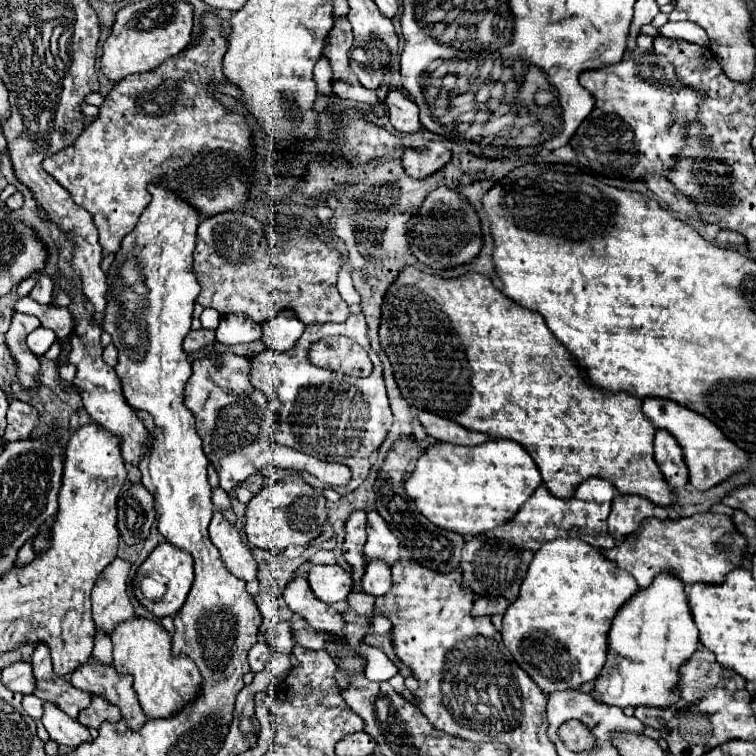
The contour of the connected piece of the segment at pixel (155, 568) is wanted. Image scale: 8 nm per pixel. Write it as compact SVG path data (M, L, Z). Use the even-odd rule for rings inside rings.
M161 542L161 544L147 556L147 560L139 566L137 576L135 576L135 580L133 580L133 594L135 594L135 598L139 600L139 604L141 604L143 608L147 608L153 616L165 618L165 616L175 616L175 612L183 606L183 602L185 602L185 598L187 598L187 594L189 594L189 590L191 590L191 584L193 584L193 558L191 558L185 550L181 550L181 548L177 548L177 546L169 544L169 542ZM155 572L157 572L157 574L163 574L163 576L169 580L169 584L167 584L167 594L165 594L161 600L151 602L151 600L143 598L143 594L141 594L141 590L139 590L139 578L145 578L145 576L155 574Z

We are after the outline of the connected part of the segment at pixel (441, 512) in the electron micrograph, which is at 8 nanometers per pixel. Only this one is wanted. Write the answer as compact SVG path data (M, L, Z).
M489 440L471 448L437 442L421 454L405 492L429 522L461 536L477 536L511 522L541 484L533 458L513 440Z

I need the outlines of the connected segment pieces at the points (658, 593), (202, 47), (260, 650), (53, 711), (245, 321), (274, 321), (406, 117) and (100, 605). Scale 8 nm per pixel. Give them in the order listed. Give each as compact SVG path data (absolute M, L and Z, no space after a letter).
M657 576L647 590L639 590L615 616L611 632L609 632L609 652L607 662L595 680L593 698L607 706L617 708L637 708L637 706L651 706L651 708L669 708L679 700L679 668L691 658L697 650L699 632L691 618L685 586L675 576Z
M205 14L203 26L205 34L197 46L191 46L181 54L165 60L151 72L123 78L109 92L103 106L99 108L99 116L83 130L83 134L69 148L43 160L43 168L71 194L79 206L83 206L93 216L103 254L117 252L123 236L129 234L137 224L141 212L151 202L147 184L153 178L165 178L169 188L173 188L181 198L189 200L205 216L237 210L249 202L249 174L253 170L251 132L243 116L227 112L217 100L213 100L213 96L209 96L205 88L205 84L211 82L227 82L221 72L221 60L227 52L227 42L221 36L221 20L217 16Z
M259 640L251 650L249 650L249 656L247 656L247 660L249 660L249 666L251 666L251 672L261 672L263 668L265 668L265 662L269 660L269 654L271 654L271 650L269 650L269 646L267 646L267 642L265 640Z
M45 704L45 714L41 718L45 730L49 732L51 740L57 744L65 744L71 748L77 748L83 742L91 742L89 730L79 724L77 720L71 720L63 710L59 710L53 704Z
M229 314L221 318L217 328L217 342L221 344L241 344L241 342L255 342L261 340L261 326L247 316Z
M281 312L263 324L263 342L271 350L285 352L299 340L303 330L305 330L305 326L301 324L301 320Z
M399 90L389 92L385 104L389 108L389 122L393 124L393 128L397 132L413 134L413 132L419 132L421 130L421 124L419 124L419 108L403 92L399 92Z
M113 560L97 578L91 590L95 628L111 634L117 624L133 618L133 606L127 594L129 562Z

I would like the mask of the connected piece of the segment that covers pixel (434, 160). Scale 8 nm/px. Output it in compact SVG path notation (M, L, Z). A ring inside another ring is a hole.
M433 140L433 142L427 142L427 148L423 150L405 148L401 164L411 178L427 178L439 168L443 168L449 160L451 160L451 152L445 148L445 144L439 140Z

